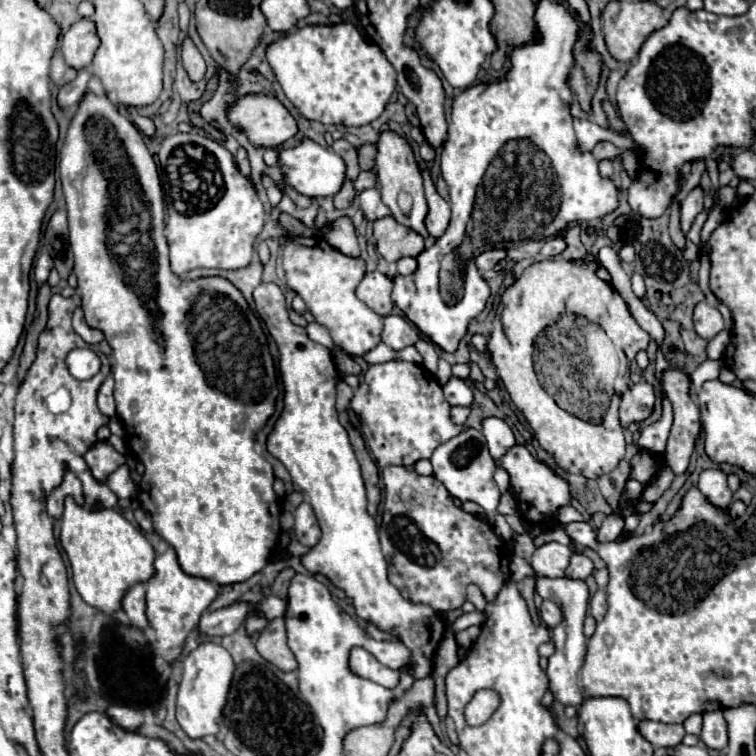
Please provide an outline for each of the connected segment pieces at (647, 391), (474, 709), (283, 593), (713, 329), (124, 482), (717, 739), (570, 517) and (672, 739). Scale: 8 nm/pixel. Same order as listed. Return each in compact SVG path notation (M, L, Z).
M641 380L631 384L631 388L623 394L621 398L621 408L619 408L619 418L621 424L631 424L631 422L641 422L651 416L655 406L655 390L649 382Z
M479 690L465 706L465 722L469 726L479 726L491 718L497 706L499 706L499 696L493 690Z
M285 568L283 572L279 572L279 576L275 578L273 586L271 586L271 592L283 600L287 600L287 590L289 590L289 584L291 584L291 578L295 576L295 570L291 568Z
M699 302L695 306L693 322L695 322L695 332L705 340L711 340L715 334L725 330L723 316L719 314L717 308L711 308L711 304L707 302Z
M125 464L119 466L115 472L111 472L111 474L107 476L107 486L109 486L119 498L123 498L123 500L131 498L133 492L135 492L135 484L131 482L131 478L129 478L129 468L127 468Z
M721 710L703 714L701 740L705 742L707 748L715 748L715 750L723 750L727 746L727 722L723 720Z
M563 506L563 508L559 508L559 512L555 514L555 520L561 524L561 526L565 526L565 524L569 524L569 522L581 522L581 520L585 520L573 506Z
M653 720L639 722L639 732L655 748L677 746L683 740L683 736L685 736L683 724L663 724L663 722L653 722Z

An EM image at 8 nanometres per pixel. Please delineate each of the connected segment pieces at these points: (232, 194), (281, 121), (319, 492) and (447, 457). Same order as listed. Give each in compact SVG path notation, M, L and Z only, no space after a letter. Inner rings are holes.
M177 132L167 136L161 142L159 148L159 162L165 168L167 160L171 156L171 152L183 144L197 144L197 146L205 146L209 152L215 154L219 168L223 172L223 180L225 180L225 194L217 200L215 206L203 210L201 214L183 214L179 210L175 210L171 204L167 206L165 217L165 236L171 248L171 268L175 274L185 274L193 268L223 268L223 270L239 270L239 268L247 268L253 260L253 248L255 242L263 230L265 224L265 210L261 200L257 198L255 190L251 188L251 184L247 182L247 178L239 172L237 162L233 158L233 154L223 148L219 142L201 136L197 132Z
M247 94L235 100L225 108L225 116L231 126L239 128L253 146L257 148L273 148L279 150L279 146L285 146L291 142L291 138L297 136L297 120L293 114L283 106L283 102L277 96L263 96L263 94Z
M259 284L253 292L253 298L257 312L277 342L285 384L285 410L267 438L267 450L285 464L293 484L303 490L323 532L319 544L301 556L301 564L311 574L327 576L333 586L343 590L345 596L353 600L353 608L359 618L373 622L381 632L393 634L409 648L411 662L403 666L401 672L413 678L425 678L431 674L435 650L443 640L445 620L429 606L403 598L401 592L387 580L387 560L381 552L377 524L367 512L359 462L351 448L347 430L337 420L337 370L331 352L313 342L305 328L295 326L289 320L285 298L279 286Z
M463 430L459 436L451 438L449 442L441 444L433 456L431 456L431 464L433 464L433 476L447 488L447 492L465 502L471 500L475 504L479 504L485 512L493 530L502 540L511 540L513 538L513 531L509 528L505 516L497 510L501 492L493 480L493 472L497 468L497 464L491 460L489 452L487 452L487 442L483 440L483 434L479 430Z

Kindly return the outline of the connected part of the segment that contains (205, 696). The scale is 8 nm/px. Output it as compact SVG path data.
M211 640L201 642L183 660L183 680L177 694L177 722L191 740L219 732L217 720L223 712L223 704L227 702L227 688L231 686L233 672L235 664L231 654L221 644L215 644Z

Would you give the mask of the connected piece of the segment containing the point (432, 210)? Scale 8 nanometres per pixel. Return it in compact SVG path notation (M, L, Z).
M423 170L421 174L423 174L423 182L425 182L425 198L427 198L427 204L429 204L429 214L427 214L425 224L427 224L429 236L439 238L439 236L443 236L443 232L445 232L447 226L449 226L451 208L449 208L449 204L437 194L429 170Z

